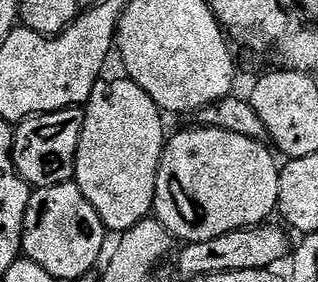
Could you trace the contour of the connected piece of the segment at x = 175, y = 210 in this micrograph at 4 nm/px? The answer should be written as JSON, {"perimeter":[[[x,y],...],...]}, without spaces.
{"perimeter":[[[196,127],[168,137],[157,171],[153,203],[155,219],[169,231],[170,236],[185,244],[207,242],[207,238],[219,238],[219,234],[264,225],[268,221],[265,219],[277,212],[281,177],[278,157],[262,141],[243,138],[243,134],[231,134],[222,128]]]}

